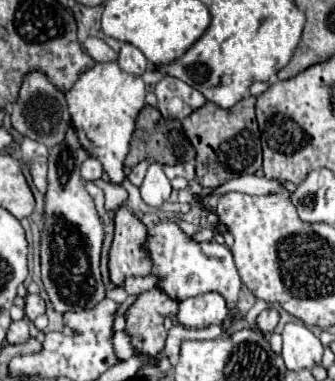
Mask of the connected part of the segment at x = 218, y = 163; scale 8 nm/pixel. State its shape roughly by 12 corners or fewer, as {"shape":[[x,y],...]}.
{"shape":[[256,98],[182,120],[196,178],[216,188],[262,168]]}

